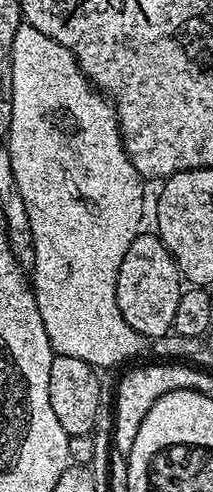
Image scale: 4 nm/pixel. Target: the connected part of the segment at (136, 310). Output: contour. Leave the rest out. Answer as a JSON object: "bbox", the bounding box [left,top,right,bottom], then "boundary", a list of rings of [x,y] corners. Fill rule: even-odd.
{"bbox":[116,234,184,338],"boundary":[[[139,234],[132,246],[128,246],[128,254],[124,254],[124,262],[120,262],[116,278],[116,306],[120,306],[124,322],[147,338],[169,337],[174,327],[176,306],[180,306],[183,291],[184,281],[178,263],[164,242],[156,234]]]}

